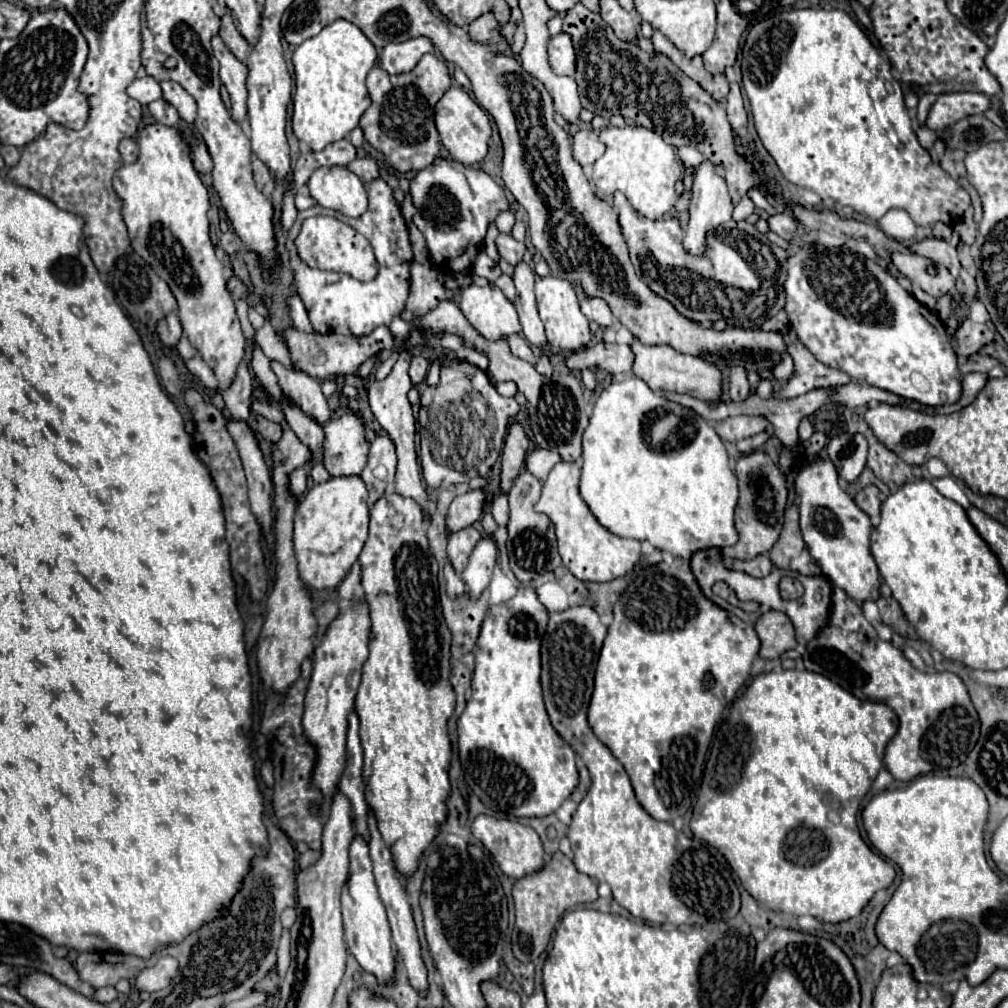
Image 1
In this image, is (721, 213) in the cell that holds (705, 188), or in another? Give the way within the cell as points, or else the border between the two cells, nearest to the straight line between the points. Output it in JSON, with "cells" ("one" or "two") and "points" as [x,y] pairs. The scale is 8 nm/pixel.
{"cells":"one","points":[[711,202]]}

